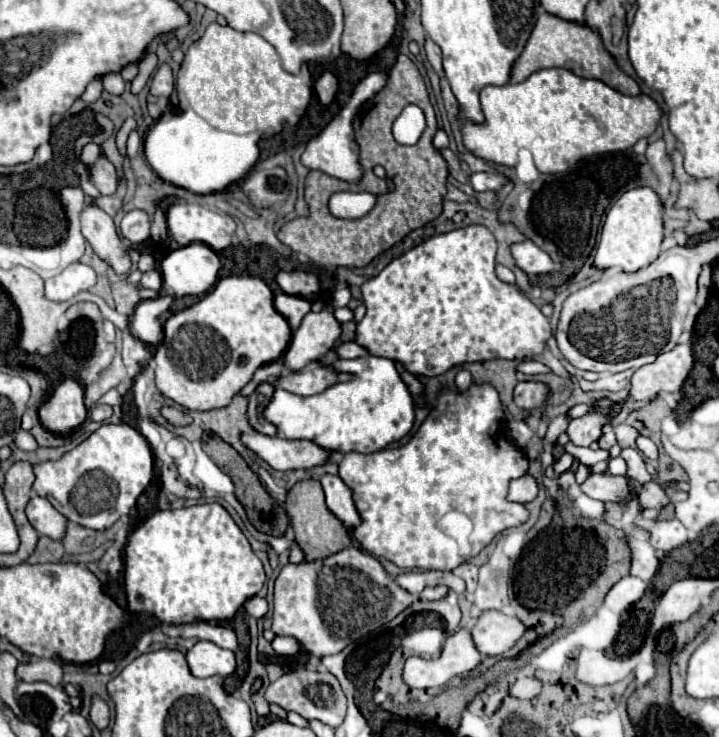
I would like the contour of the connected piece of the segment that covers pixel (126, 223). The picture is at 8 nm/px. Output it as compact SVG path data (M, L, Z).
M140 209L128 211L122 219L120 231L134 245L146 241L150 237L150 217L148 217L148 213L140 211Z

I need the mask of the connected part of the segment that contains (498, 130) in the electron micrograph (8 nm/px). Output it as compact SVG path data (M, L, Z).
M540 69L532 73L526 81L516 85L504 87L488 85L480 91L480 103L486 123L482 125L474 125L470 121L462 123L466 149L486 161L494 161L506 167L514 167L518 163L518 151L528 149L540 173L564 173L586 157L632 149L638 139L650 137L656 131L662 117L662 109L652 97L644 93L628 97L600 79L578 77L568 69Z

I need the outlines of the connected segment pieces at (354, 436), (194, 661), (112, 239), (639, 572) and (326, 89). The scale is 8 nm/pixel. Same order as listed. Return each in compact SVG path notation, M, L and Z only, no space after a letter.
M368 355L336 361L336 367L354 373L354 379L312 397L300 397L284 389L274 391L264 417L278 427L280 437L308 439L342 453L374 453L408 435L414 425L414 401L390 359Z
M198 641L192 649L188 649L186 661L194 677L212 677L212 675L228 677L236 669L234 653L210 641Z
M88 203L80 215L82 221L82 235L92 245L94 253L108 263L114 273L122 275L128 273L132 267L132 259L120 241L114 221L110 215L106 215L102 209L98 209L94 203Z
M628 535L628 543L630 543L630 549L632 549L630 575L640 577L642 581L650 583L652 577L656 575L656 571L658 571L658 565L660 565L654 547L648 541L632 537L632 535Z
M324 71L324 73L320 75L320 79L316 81L314 89L316 89L316 95L318 95L318 99L320 99L322 105L332 103L334 95L336 95L336 91L338 91L338 79L336 79L336 75L330 73L330 71Z

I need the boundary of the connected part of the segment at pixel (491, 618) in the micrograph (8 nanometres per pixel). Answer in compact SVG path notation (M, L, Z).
M484 611L472 627L472 639L482 655L502 655L524 635L524 623L518 617L500 611Z

